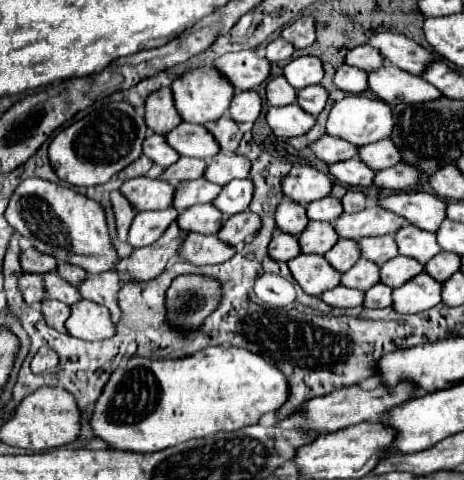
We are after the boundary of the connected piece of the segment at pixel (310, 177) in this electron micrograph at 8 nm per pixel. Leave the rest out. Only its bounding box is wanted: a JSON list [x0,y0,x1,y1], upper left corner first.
[282,164,334,204]

